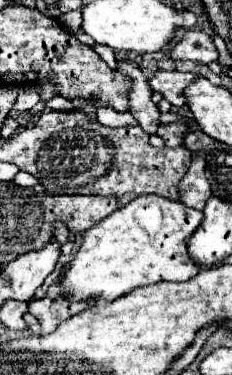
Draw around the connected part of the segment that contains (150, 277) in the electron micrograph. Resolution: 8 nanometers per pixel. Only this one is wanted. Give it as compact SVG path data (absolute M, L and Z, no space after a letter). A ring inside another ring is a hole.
M140 196L134 198L128 206L114 210L104 222L94 226L84 234L82 246L74 260L64 268L60 284L68 292L70 300L92 300L104 302L104 300L116 300L120 296L130 294L136 288L150 286L156 282L186 282L188 278L196 276L200 268L188 254L188 238L194 234L194 230L202 222L202 212L188 208L180 202L164 200L162 196Z

